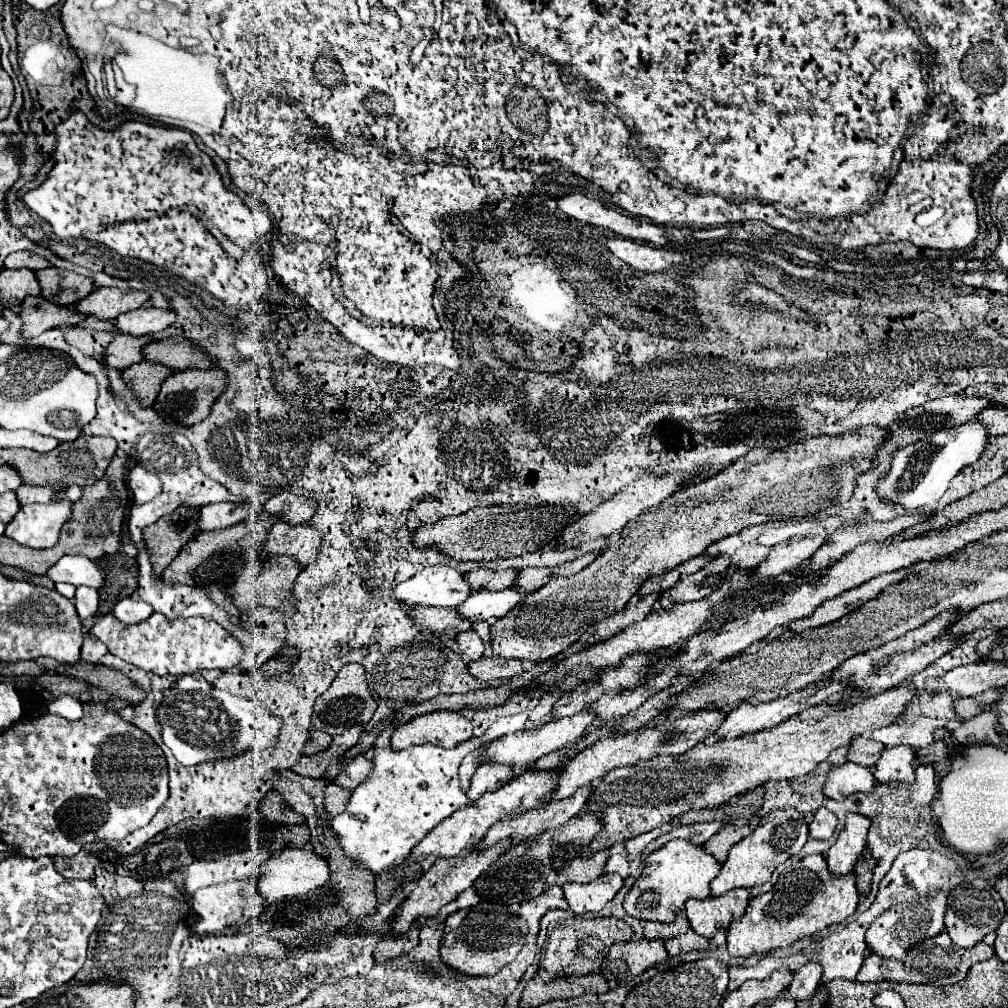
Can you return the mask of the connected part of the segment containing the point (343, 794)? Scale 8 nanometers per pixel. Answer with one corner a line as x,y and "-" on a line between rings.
328,783
326,791
324,791
324,809
330,813
330,817
334,817
336,813
344,811
346,803
348,803
350,791
344,787
338,787
336,783

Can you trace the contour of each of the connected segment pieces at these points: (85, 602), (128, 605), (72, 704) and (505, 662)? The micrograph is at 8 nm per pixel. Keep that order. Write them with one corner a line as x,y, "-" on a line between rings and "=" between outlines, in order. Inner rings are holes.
84,585
76,587
74,605
76,605
76,611
82,621
96,615
98,613
98,591
92,587
84,587
=
122,599
120,603
116,603
116,607
112,609
114,619
118,619
122,625
136,625
144,619
148,619
152,615
152,607
140,599
=
64,695
56,701
52,701
48,705
48,713
54,713
54,715
60,715
68,721
78,721
84,717
84,709
82,709
82,703
76,699
76,697
70,697
70,695
=
482,657
478,661
470,661
468,669
474,677
478,677
480,681
490,681
490,679
512,679
516,675
520,675
522,669
522,661
518,659
502,659
502,657

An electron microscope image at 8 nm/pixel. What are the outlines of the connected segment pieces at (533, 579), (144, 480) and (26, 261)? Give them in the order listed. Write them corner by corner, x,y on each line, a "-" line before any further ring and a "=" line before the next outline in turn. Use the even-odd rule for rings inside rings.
522,569
518,573
520,577
516,577
516,585
512,585
512,589
524,589
526,593
540,589
554,577
552,569
=
136,465
128,473
128,489
132,493
132,501
140,505
158,497
158,493
162,491
162,485
154,473
146,471
142,465
=
18,251
18,253
10,253
4,261
4,266
7,269
32,269
32,271
38,271
38,269
44,269
50,266
50,263
36,255
36,253
30,253
30,251

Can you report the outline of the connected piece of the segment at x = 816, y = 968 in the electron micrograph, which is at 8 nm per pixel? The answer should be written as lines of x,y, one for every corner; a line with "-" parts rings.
808,963
802,969
794,973
794,979
788,987
788,995
794,1001
808,1001
816,995
816,989
820,987
820,977
822,977
822,967
820,963

